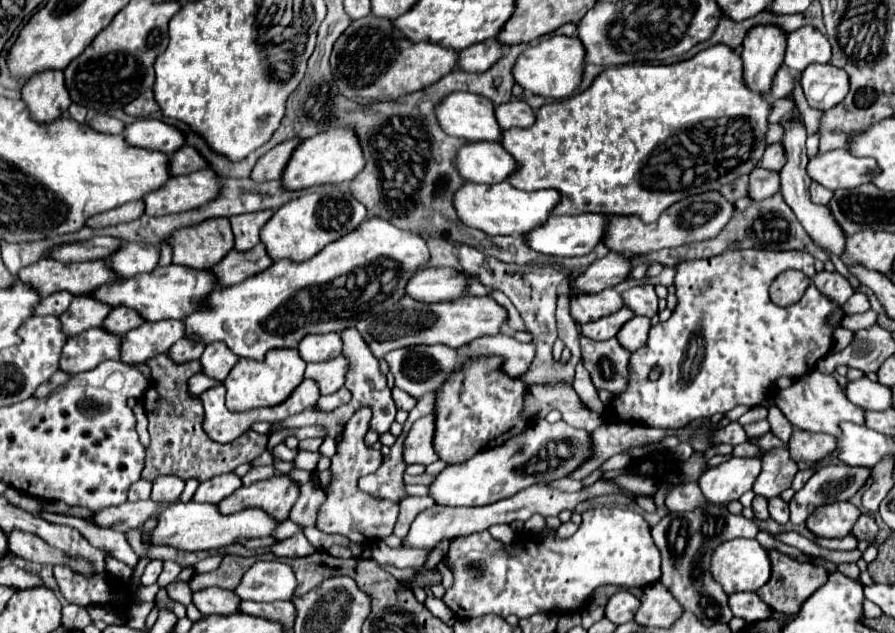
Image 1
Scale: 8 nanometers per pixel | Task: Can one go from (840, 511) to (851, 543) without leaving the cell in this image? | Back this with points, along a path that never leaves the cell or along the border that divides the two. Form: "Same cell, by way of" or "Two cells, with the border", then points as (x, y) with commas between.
Two cells, with the border (816, 537), (826, 539), (841, 539), (847, 536), (847, 534), (851, 533)

